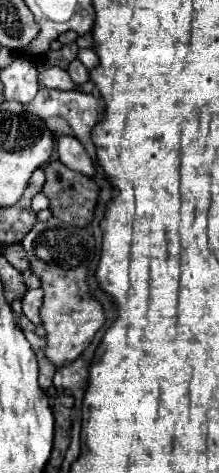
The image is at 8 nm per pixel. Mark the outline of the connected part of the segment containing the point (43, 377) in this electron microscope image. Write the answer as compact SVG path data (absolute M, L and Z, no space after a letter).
M41 350L37 352L37 362L39 362L39 386L41 386L41 390L47 390L51 386L51 380L53 380L53 374L57 368L45 358L45 354Z

